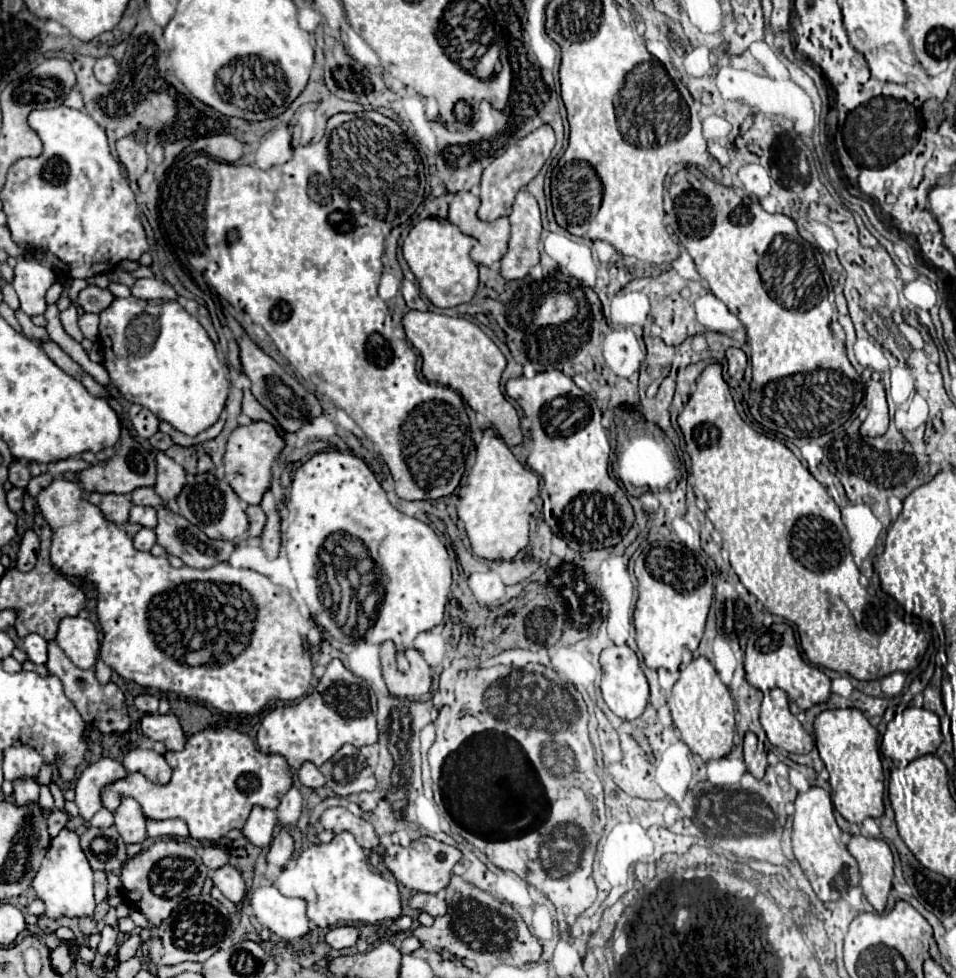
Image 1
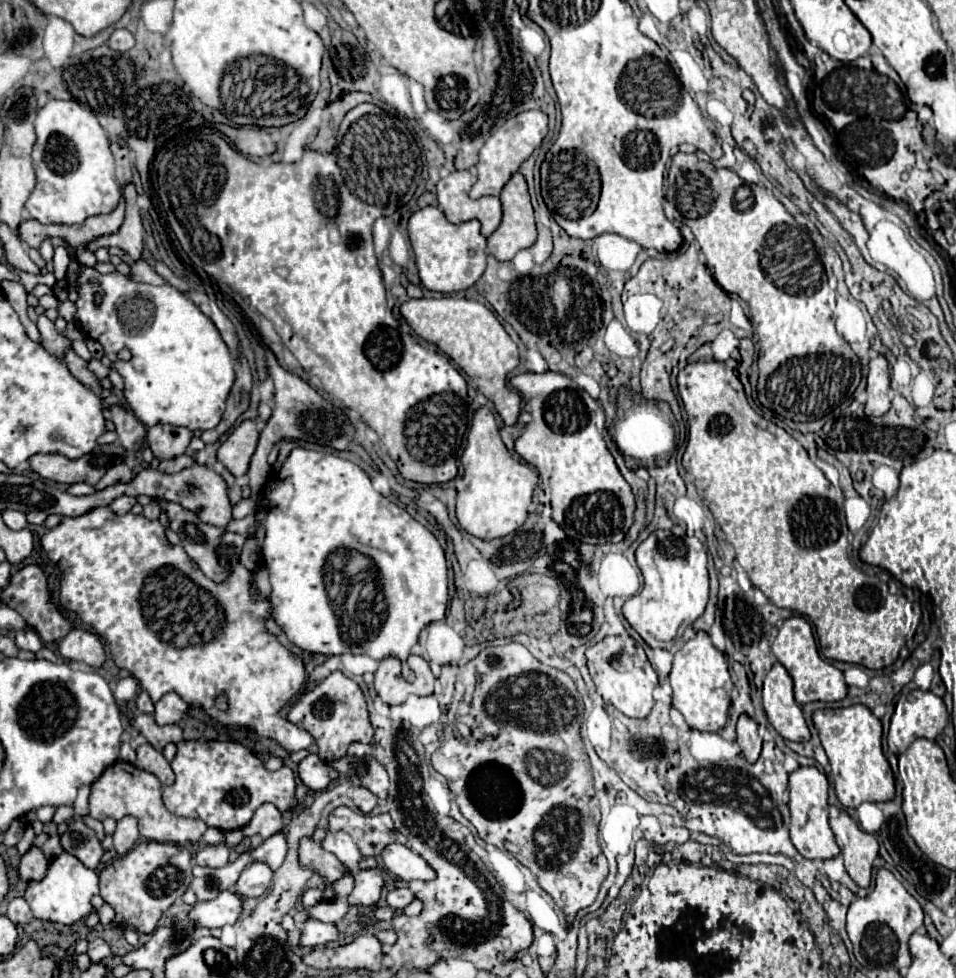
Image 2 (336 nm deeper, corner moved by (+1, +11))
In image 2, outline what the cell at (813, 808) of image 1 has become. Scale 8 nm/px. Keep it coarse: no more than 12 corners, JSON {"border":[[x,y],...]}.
{"border":[[789,774],[791,842],[801,856],[839,854],[827,822],[827,776]]}

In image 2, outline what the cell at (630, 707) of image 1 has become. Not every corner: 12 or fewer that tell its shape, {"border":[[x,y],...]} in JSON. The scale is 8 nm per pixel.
{"border":[[607,636],[587,648],[591,680],[629,718],[651,712],[643,646]]}

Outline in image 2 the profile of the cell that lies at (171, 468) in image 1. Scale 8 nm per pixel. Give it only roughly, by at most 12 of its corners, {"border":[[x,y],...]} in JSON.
{"border":[[157,424],[147,430],[155,458],[183,454],[193,438],[187,428]]}

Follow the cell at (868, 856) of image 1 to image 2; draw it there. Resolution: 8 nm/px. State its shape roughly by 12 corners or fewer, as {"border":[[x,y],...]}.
{"border":[[847,812],[829,818],[847,874],[869,888],[879,842]]}

